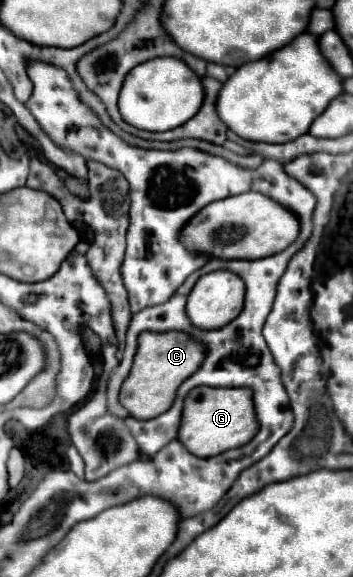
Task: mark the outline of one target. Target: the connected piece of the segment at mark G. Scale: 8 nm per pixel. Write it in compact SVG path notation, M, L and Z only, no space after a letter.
M195 387L185 397L181 415L181 429L177 439L195 457L213 457L227 449L245 445L257 431L253 399L249 389L223 389L223 387Z

